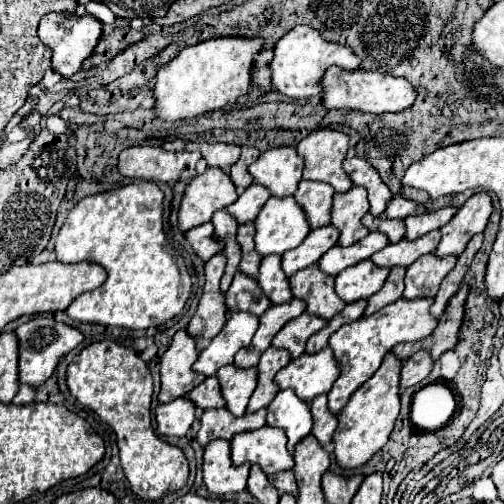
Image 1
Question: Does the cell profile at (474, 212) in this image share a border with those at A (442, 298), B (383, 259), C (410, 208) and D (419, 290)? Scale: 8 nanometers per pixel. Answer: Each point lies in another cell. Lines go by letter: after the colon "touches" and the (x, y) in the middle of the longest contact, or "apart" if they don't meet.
A: touches (468, 241)
B: touches (439, 241)
C: apart
D: touches (444, 257)

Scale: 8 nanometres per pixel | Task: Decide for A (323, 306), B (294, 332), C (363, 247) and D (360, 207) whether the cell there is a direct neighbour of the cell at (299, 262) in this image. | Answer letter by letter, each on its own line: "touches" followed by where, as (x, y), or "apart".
A: touches (303, 268)
B: apart
C: touches (325, 252)
D: touches (338, 232)

